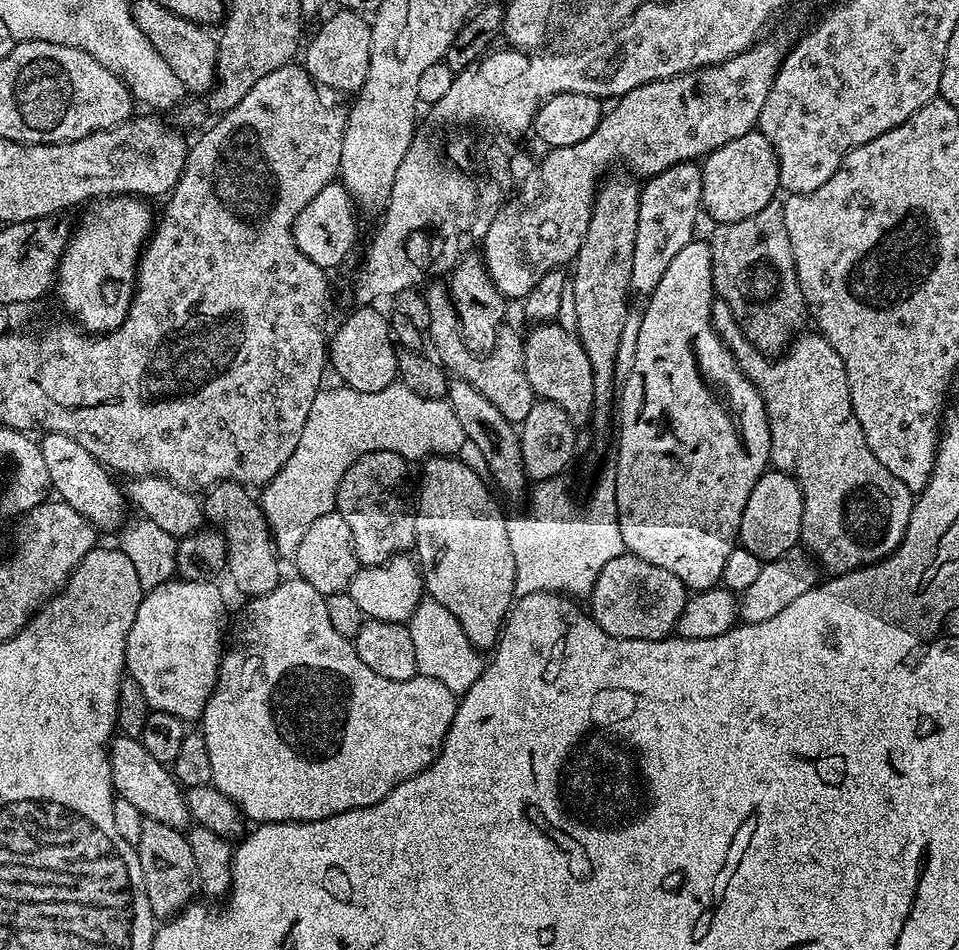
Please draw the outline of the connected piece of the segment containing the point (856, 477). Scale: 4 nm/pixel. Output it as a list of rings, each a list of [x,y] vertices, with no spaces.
[[[719,298],[712,302],[712,328],[732,352],[740,373],[756,387],[764,400],[770,426],[768,459],[771,467],[794,478],[802,490],[804,505],[800,544],[828,574],[852,572],[855,568],[865,568],[885,560],[890,553],[895,552],[906,534],[914,494],[902,486],[902,482],[898,482],[898,478],[894,478],[894,474],[890,474],[890,470],[886,470],[886,466],[874,458],[870,446],[866,446],[862,426],[854,414],[846,366],[842,358],[838,358],[838,350],[834,350],[834,346],[830,346],[830,342],[826,342],[819,334],[800,334],[783,354],[775,358],[765,356],[752,345],[746,334],[742,334],[734,314],[730,314],[730,306],[726,306],[726,302]]]

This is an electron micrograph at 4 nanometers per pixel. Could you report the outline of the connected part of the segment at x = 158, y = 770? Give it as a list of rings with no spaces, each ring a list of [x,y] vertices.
[[[117,735],[108,749],[115,795],[130,802],[147,819],[184,830],[189,827],[188,804],[184,801],[185,789],[176,783],[176,777],[162,763],[152,757],[134,736]]]

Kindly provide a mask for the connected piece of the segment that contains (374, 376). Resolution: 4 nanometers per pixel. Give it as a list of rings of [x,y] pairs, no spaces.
[[[360,306],[330,336],[330,368],[340,375],[339,383],[359,392],[386,390],[397,379],[398,348],[393,341],[389,321],[376,306]]]

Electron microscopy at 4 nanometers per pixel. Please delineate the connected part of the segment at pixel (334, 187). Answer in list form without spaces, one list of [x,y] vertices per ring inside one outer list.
[[[333,182],[318,190],[318,194],[310,198],[310,202],[296,215],[296,221],[292,223],[292,237],[298,250],[302,250],[302,254],[306,254],[306,258],[310,258],[310,262],[314,262],[320,268],[331,270],[338,267],[356,244],[356,212],[358,213],[357,205],[343,184]]]

